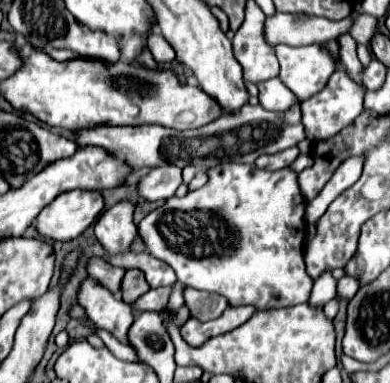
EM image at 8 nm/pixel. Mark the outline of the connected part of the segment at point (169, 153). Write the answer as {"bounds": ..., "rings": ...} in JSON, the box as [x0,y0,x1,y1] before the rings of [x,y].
{"bounds":[76,104,304,168],"rings":[[[244,104],[236,114],[224,112],[218,120],[202,126],[200,130],[168,130],[156,124],[144,126],[98,126],[90,130],[80,130],[76,134],[78,146],[102,146],[112,154],[120,154],[130,168],[146,168],[146,166],[164,166],[176,164],[184,168],[186,164],[194,164],[200,168],[212,168],[220,162],[240,162],[254,164],[254,160],[262,154],[274,154],[296,146],[304,140],[304,126],[300,122],[300,108],[294,106],[288,112],[270,112],[262,106]]]}

